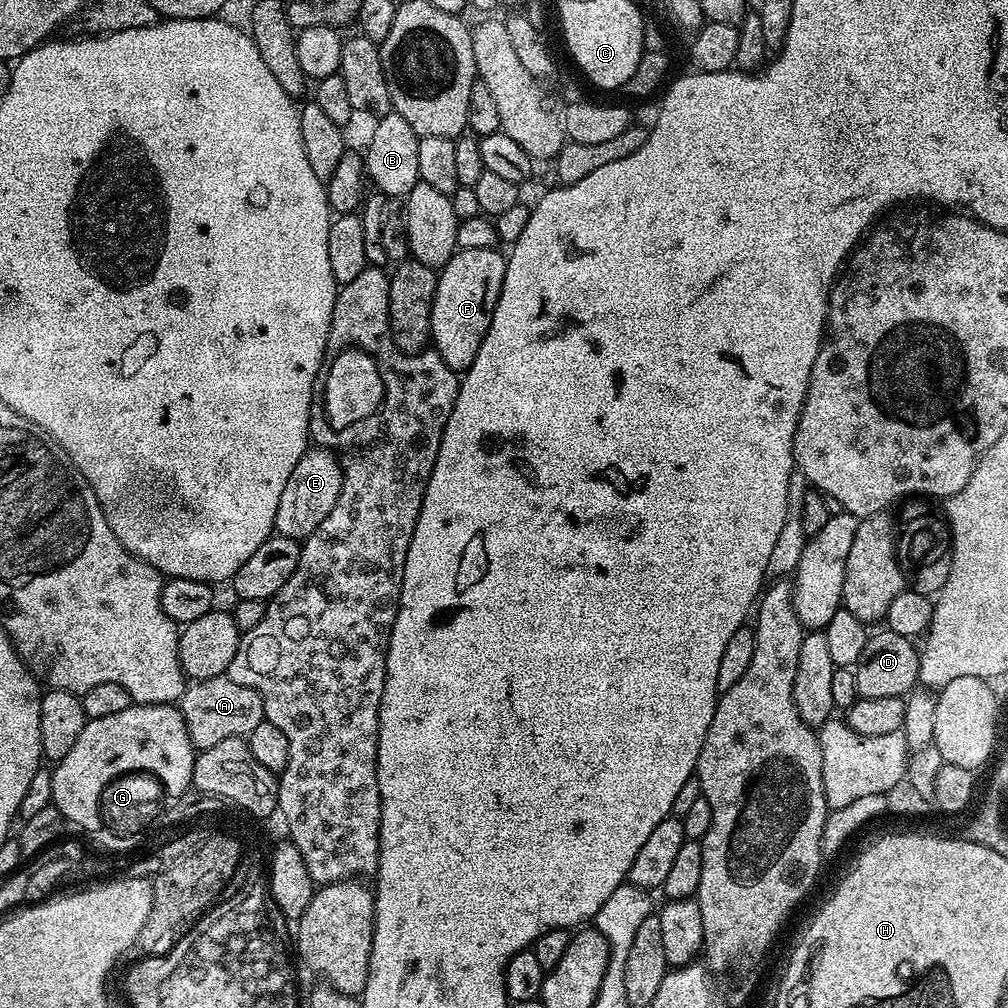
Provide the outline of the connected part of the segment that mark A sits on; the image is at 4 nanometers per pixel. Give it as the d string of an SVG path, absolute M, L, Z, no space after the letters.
M227 674L209 680L197 680L185 687L178 707L186 722L186 730L197 750L203 750L223 742L225 738L247 737L254 726L264 720L264 703L258 693L242 682L234 682Z

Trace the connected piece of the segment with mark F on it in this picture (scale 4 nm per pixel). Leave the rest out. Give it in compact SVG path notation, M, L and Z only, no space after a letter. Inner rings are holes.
M461 248L439 269L432 307L431 347L457 374L467 372L478 358L478 346L490 330L492 315L504 281L505 253L496 248L466 250Z

